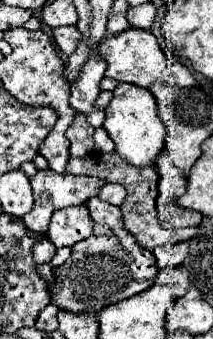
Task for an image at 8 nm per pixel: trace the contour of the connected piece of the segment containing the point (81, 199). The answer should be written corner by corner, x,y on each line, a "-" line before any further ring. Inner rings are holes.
43,169
43,171
37,171
33,177
31,177
31,185
33,185
33,199
35,199
35,205
33,209
23,217
23,223
27,229
31,231
37,231
37,233
45,233
47,227
49,227
49,221
51,221
51,215
57,211
57,209
65,209
65,207
71,207
71,205
83,205
89,201
89,197
95,197
99,195
99,189
105,185
103,179
97,179
97,177
77,177
77,175
71,175
71,173
55,173
51,169

